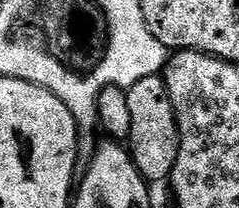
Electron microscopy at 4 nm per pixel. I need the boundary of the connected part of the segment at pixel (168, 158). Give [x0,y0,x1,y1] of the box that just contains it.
[126,74,179,183]

